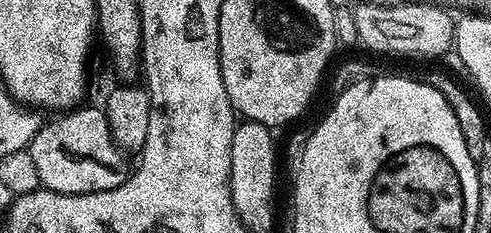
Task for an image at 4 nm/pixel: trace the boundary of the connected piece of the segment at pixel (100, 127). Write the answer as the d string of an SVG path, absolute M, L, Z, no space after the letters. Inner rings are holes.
M78 106L66 111L58 120L42 123L28 151L39 169L41 188L68 196L111 190L125 181L131 171L126 153L117 145L109 123L100 107Z

